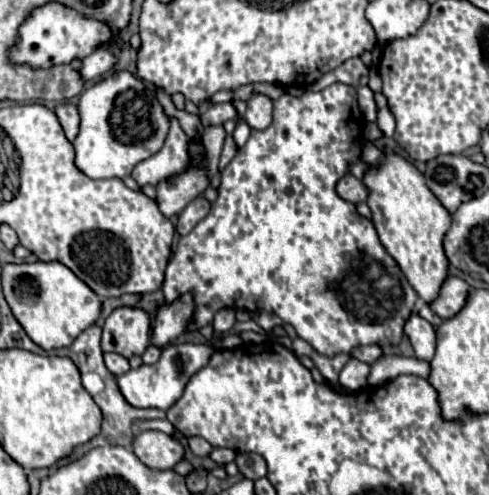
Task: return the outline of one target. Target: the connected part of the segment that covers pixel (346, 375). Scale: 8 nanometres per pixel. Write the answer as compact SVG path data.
M349 359L349 363L343 367L339 374L339 382L347 391L361 391L367 387L367 377L369 377L371 367L359 359Z

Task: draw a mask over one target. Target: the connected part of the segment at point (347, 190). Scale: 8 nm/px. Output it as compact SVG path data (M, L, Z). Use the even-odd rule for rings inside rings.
M351 173L341 177L335 189L337 189L337 195L349 203L361 203L367 199L367 187L359 179L355 179Z

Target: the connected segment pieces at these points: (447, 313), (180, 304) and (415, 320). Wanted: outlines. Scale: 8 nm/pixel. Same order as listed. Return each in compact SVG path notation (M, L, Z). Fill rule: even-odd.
M449 275L449 277L443 281L437 299L431 301L429 307L431 307L441 319L449 319L449 317L453 317L453 315L465 305L467 291L469 291L469 285L467 285L463 279Z
M183 295L181 299L177 299L177 303L163 305L157 313L155 323L153 323L151 343L157 347L163 347L171 339L185 333L187 323L191 321L191 313L193 313L191 295Z
M413 311L405 321L403 333L409 337L417 359L423 359L423 361L433 359L437 343L435 343L435 329L431 327L431 323L427 323L423 317L419 317L419 313Z

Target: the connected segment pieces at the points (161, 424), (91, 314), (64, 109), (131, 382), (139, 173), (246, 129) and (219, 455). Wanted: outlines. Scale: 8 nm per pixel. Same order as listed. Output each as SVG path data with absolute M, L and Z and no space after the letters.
M155 419L155 421L135 421L137 423L137 427L141 429L141 431L145 431L145 429L157 429L157 431L163 431L163 433L169 433L169 435L173 435L173 425L167 421L167 419Z
M59 261L5 263L1 279L5 299L15 319L21 323L27 335L45 351L69 347L81 331L85 331L99 319L103 309L97 293Z
M61 103L53 111L55 111L55 115L57 115L57 119L59 119L59 123L61 123L61 127L63 127L65 135L67 135L67 139L73 141L75 135L77 135L77 131L79 131L77 107L71 105L71 103Z
M185 343L179 347L171 345L171 347L163 349L161 359L155 365L141 365L137 369L129 369L127 373L119 375L117 377L119 391L125 397L125 401L133 407L169 409L183 395L185 383L189 381L193 371L199 371L211 353L213 353L213 349L209 345L193 345L193 343Z
M173 119L161 151L157 151L149 159L143 159L141 163L137 163L131 177L137 181L139 187L143 187L147 183L157 185L161 179L167 179L167 177L175 175L177 171L183 171L189 163L189 153L187 153L189 141L191 139L181 131L179 121Z
M239 121L237 127L235 127L235 131L233 131L233 139L235 139L237 147L243 147L243 145L247 143L249 133L251 133L251 127L249 127L245 121Z
M213 449L211 455L209 455L217 465L227 465L235 459L235 451L229 451L229 449Z

